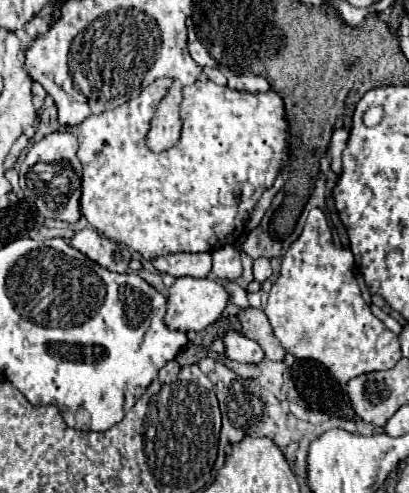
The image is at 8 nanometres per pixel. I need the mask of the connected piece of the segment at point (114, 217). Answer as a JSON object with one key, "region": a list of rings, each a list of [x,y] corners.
{"region":[[[169,79],[153,81],[137,99],[109,113],[87,117],[79,133],[77,157],[83,165],[81,215],[107,239],[141,253],[145,261],[155,261],[171,253],[211,253],[221,245],[235,243],[255,203],[273,185],[289,157],[289,123],[283,101],[273,89],[265,93],[233,91],[209,79],[183,87],[183,101],[179,105],[183,129],[179,141],[167,151],[151,151],[147,147],[147,133],[159,101],[171,85],[173,81]]]}

